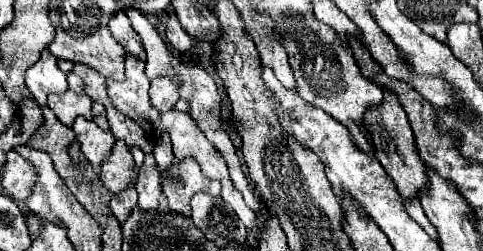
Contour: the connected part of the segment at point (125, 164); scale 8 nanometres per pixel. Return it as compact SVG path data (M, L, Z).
M116 140L116 144L110 150L110 156L100 166L100 182L112 194L118 194L118 192L122 192L130 184L132 168L134 168L132 152L128 150L126 142Z

